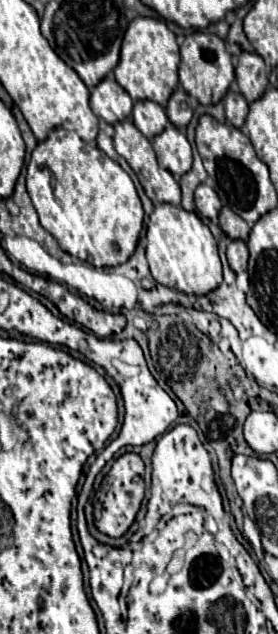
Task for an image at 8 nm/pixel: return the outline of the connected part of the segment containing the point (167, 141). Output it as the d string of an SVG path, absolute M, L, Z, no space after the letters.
M172 123L166 125L166 129L154 137L152 141L158 163L166 167L172 175L180 177L192 167L192 147L186 139L186 135L176 129Z

